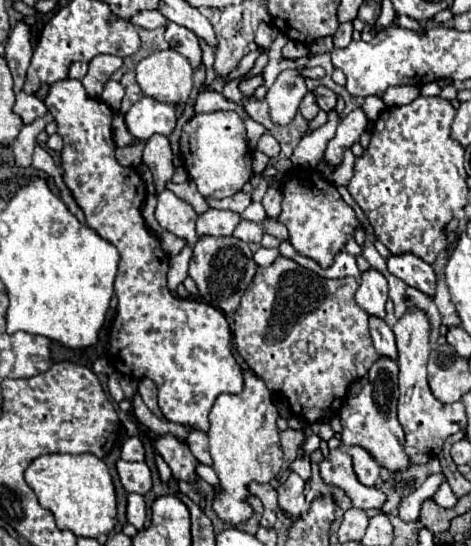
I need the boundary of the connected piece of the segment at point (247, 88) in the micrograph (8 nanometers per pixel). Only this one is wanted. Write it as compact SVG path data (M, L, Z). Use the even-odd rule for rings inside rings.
M259 72L259 74L255 74L255 76L245 76L245 78L241 78L241 82L239 82L239 90L243 92L245 98L253 98L253 94L255 94L255 90L257 90L259 86L263 86L263 72Z

